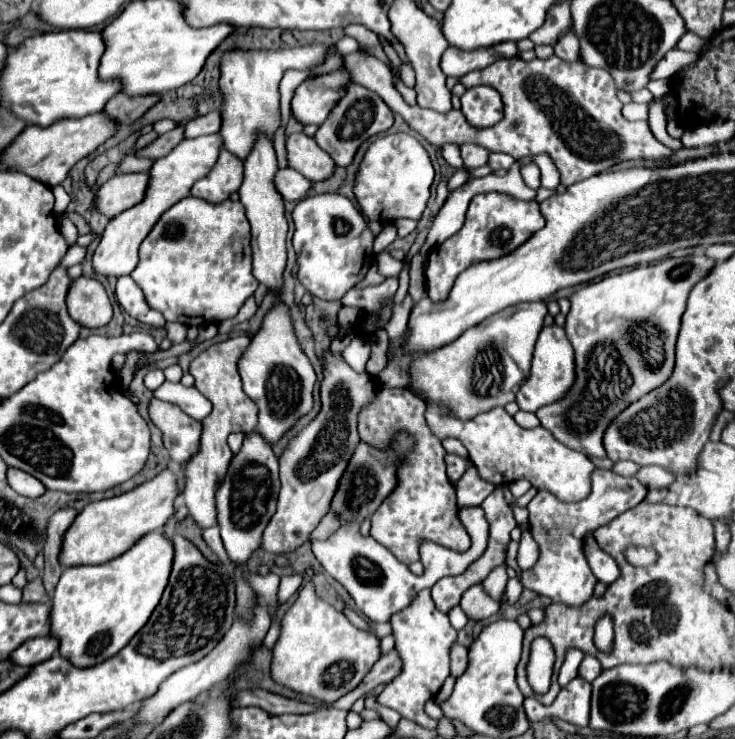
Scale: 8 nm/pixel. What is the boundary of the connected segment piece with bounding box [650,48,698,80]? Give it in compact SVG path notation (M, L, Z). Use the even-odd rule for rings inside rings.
M674 48L672 52L668 52L668 56L664 56L664 60L652 70L650 80L660 80L660 78L670 78L672 74L676 74L678 70L682 70L684 66L688 66L690 62L694 62L698 56L696 54L688 54L682 52L678 48Z

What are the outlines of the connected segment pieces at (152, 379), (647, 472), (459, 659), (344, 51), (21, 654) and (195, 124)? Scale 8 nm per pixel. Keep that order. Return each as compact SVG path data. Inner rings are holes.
M154 368L154 370L150 370L150 372L144 376L144 386L146 386L148 390L156 390L164 380L166 380L166 378L164 378L164 372L162 372L160 368Z
M644 466L642 472L636 474L636 478L646 486L646 488L662 488L668 486L674 480L674 474L662 466Z
M454 642L450 646L450 670L452 670L452 676L460 676L466 668L466 646Z
M345 36L335 45L335 51L344 59L348 54L359 49L359 43L356 39Z
M42 636L42 638L26 640L20 648L10 652L8 660L16 666L30 668L32 664L40 664L40 662L48 660L54 652L56 652L56 640L52 640L52 636Z
M210 112L206 116L196 116L186 122L184 126L184 138L198 138L204 134L216 134L220 130L222 118L220 112Z

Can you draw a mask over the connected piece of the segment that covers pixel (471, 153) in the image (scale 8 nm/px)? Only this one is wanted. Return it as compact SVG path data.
M478 144L460 146L460 152L462 152L462 160L464 160L464 166L466 168L484 166L488 162L488 154L490 154L486 148L480 148Z

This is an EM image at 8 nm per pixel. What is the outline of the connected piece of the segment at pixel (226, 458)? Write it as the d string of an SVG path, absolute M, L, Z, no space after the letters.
M236 336L226 342L212 344L200 356L196 356L190 364L190 374L194 376L194 386L212 402L212 412L202 420L202 440L200 450L186 462L184 466L184 502L188 506L190 516L198 522L200 528L208 528L216 524L216 506L214 506L214 492L216 484L224 478L228 470L232 450L226 444L230 432L249 434L256 428L256 404L242 392L242 382L238 374L238 358L250 344L250 336Z

